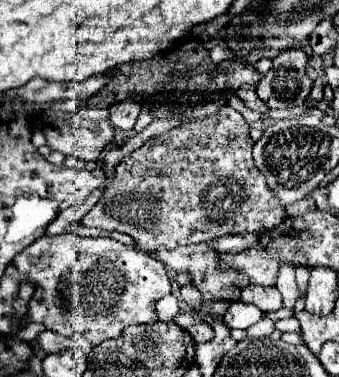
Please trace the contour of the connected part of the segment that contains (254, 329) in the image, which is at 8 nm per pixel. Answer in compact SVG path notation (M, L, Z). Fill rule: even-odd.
M263 316L257 324L253 324L253 326L247 328L247 334L255 336L255 338L263 338L263 336L271 336L273 330L275 330L275 322L271 318Z

